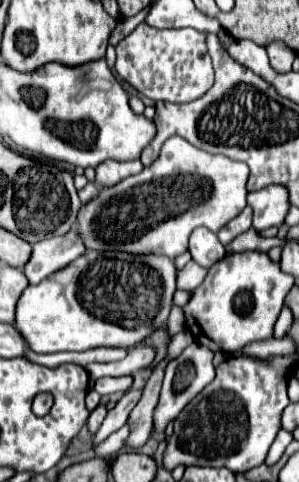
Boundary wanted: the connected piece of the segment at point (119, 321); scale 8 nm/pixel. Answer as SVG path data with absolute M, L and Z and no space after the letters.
M85 251L77 261L73 261L69 267L63 267L61 271L49 275L49 279L43 279L39 285L29 285L19 303L17 303L17 329L25 337L27 345L35 353L57 353L57 351L85 351L85 349L95 349L95 347L135 347L141 341L145 341L155 329L163 327L169 319L171 307L173 307L173 293L175 293L175 283L177 283L177 267L173 261L165 259L163 255L127 255L125 251Z

